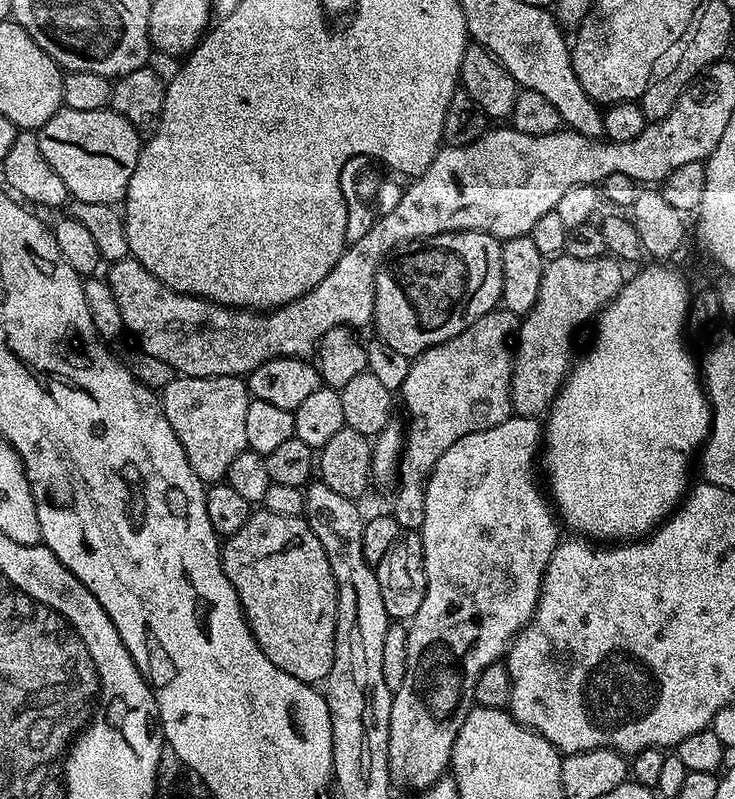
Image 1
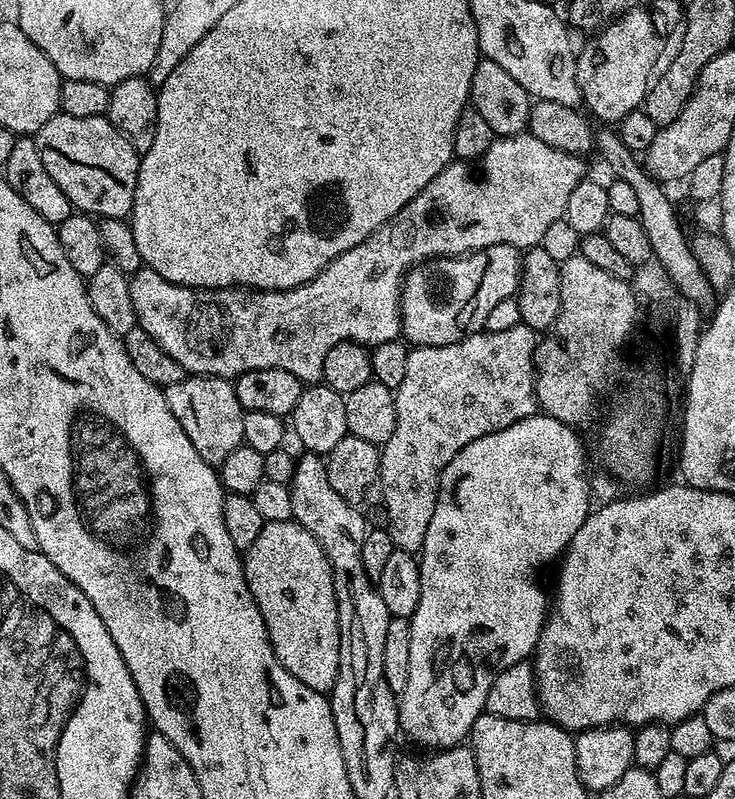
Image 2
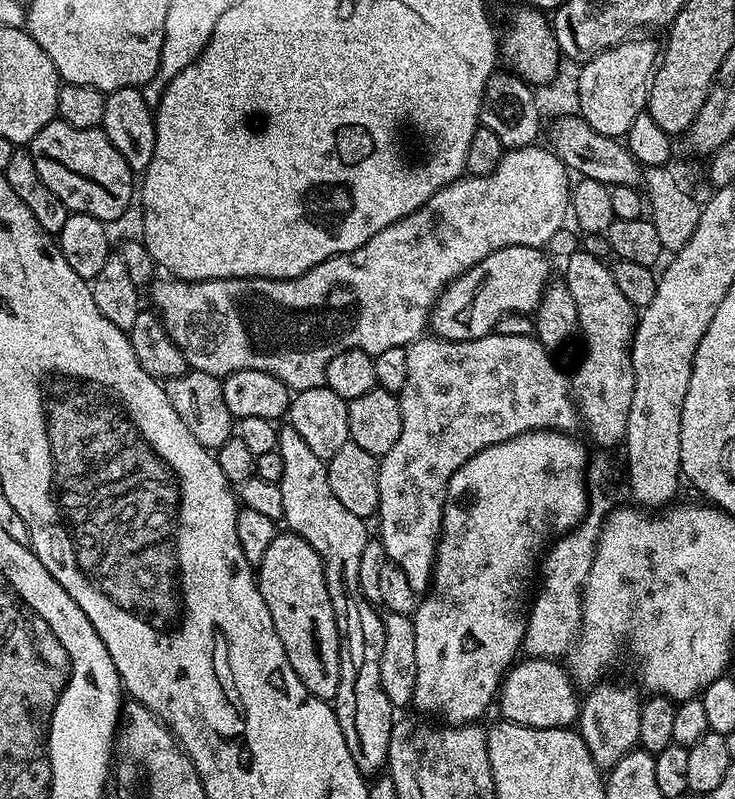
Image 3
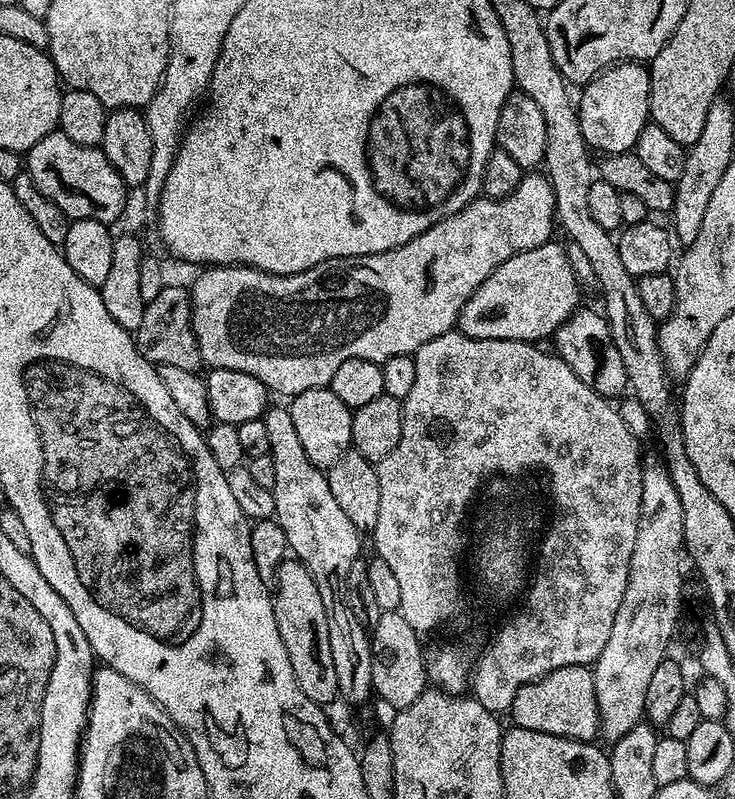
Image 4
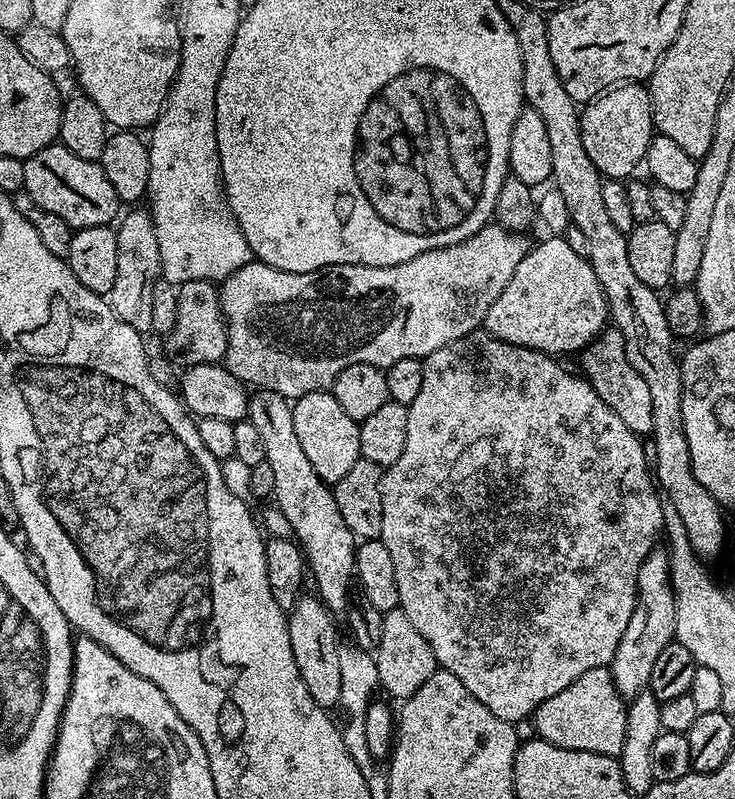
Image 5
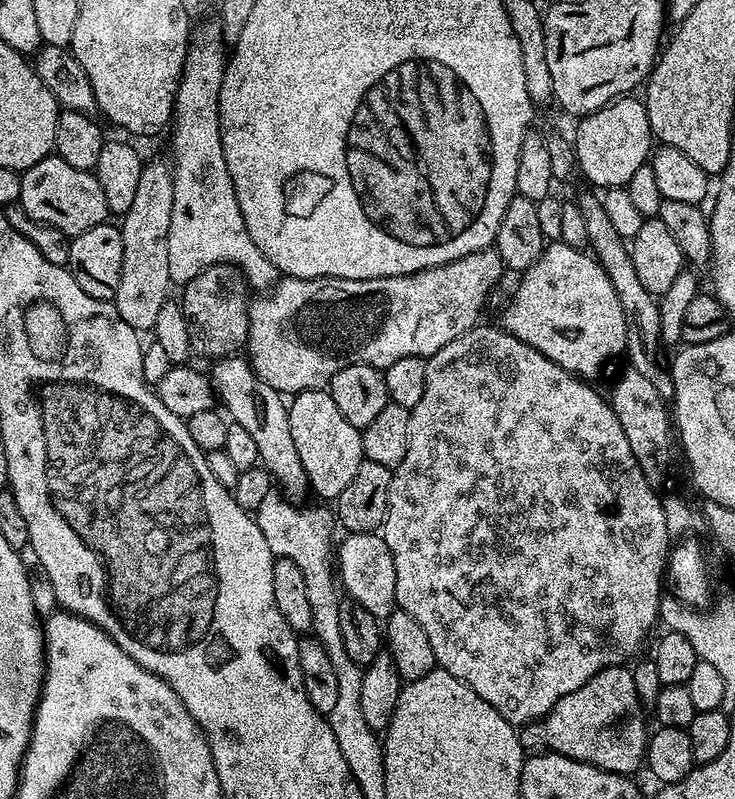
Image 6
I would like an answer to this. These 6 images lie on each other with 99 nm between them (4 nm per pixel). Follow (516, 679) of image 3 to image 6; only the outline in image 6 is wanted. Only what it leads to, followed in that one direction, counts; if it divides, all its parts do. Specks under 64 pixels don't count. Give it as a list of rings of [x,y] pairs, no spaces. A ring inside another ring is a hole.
[[[631,667],[603,668],[590,682],[574,690],[574,694],[558,698],[543,717],[547,747],[566,758],[617,772],[619,776],[636,774],[632,772],[642,768],[648,751],[650,727],[644,721],[644,712],[645,705],[638,698],[638,690],[634,690]]]

